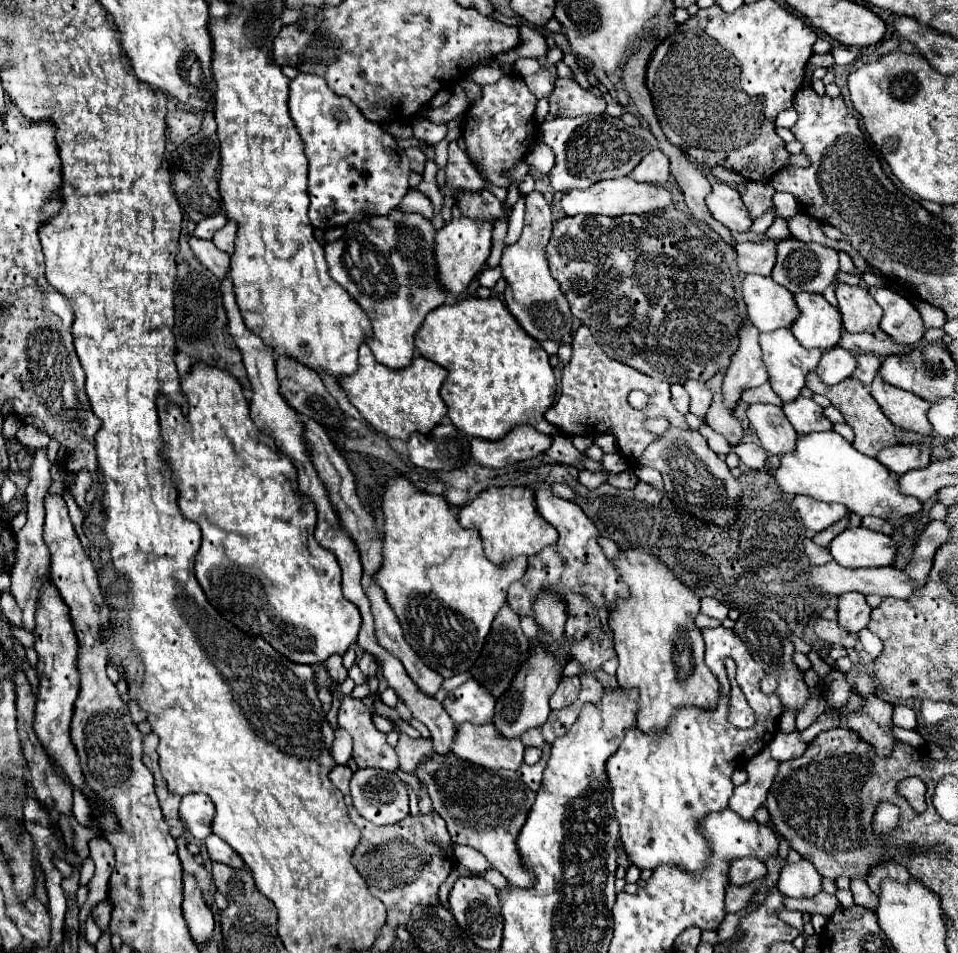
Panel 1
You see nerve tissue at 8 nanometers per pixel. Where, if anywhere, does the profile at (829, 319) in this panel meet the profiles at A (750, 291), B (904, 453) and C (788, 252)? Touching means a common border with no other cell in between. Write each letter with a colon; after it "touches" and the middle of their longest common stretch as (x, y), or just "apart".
A: touches (798, 310)
B: apart
C: touches (808, 292)

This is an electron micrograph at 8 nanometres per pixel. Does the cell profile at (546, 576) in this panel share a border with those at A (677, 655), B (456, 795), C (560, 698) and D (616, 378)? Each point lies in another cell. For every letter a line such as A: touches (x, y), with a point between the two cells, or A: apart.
A: touches (615, 602)
B: touches (524, 782)
C: touches (575, 700)
D: apart

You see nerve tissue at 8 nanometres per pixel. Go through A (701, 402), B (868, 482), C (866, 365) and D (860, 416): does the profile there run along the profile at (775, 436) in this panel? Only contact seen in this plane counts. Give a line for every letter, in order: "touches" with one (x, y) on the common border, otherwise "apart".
A: apart
B: touches (793, 448)
C: apart
D: apart

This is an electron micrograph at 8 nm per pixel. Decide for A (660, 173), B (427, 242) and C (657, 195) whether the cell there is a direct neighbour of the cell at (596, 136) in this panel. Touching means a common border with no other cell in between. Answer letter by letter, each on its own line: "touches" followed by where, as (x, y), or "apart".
A: touches (640, 160)
B: apart
C: touches (596, 182)

